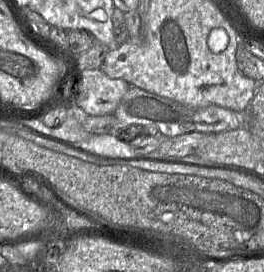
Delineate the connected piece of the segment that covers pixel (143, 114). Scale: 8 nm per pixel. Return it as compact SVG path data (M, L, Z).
M130 86L113 114L118 122L118 132L130 125L156 126L166 137L188 132L215 134L222 131L247 128L247 110L237 112L217 105L189 107L177 101Z

